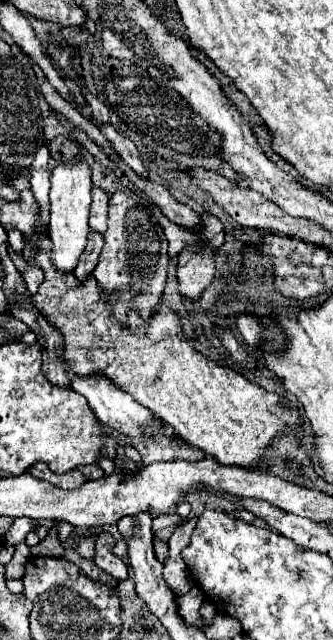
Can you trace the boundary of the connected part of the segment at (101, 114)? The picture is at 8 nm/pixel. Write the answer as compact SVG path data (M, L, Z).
M84 88L84 92L86 92L86 100L88 100L88 104L90 104L90 110L94 112L94 122L96 120L100 120L100 122L104 122L104 124L108 124L110 122L110 116L108 116L108 108L102 108L102 104L98 104L98 98L96 96L92 96L86 88Z

